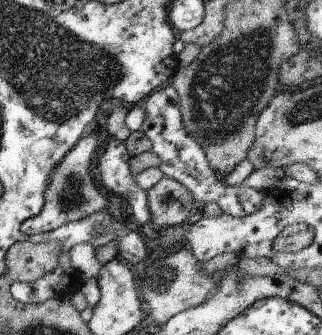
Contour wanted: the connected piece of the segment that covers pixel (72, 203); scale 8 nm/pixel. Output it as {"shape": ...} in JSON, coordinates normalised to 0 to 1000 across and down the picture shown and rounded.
{"shape":[[[286,394],[267,412],[248,409],[230,448],[199,466],[199,478],[180,490],[180,501],[171,507],[165,546],[149,552],[137,627],[124,642],[75,663],[71,684],[87,704],[177,684],[196,669],[255,657],[255,651],[289,642],[292,633],[317,633],[329,621],[335,600],[298,561],[286,519],[280,519],[280,496],[286,496],[286,478],[292,478],[304,442],[311,442],[304,394]]]}

